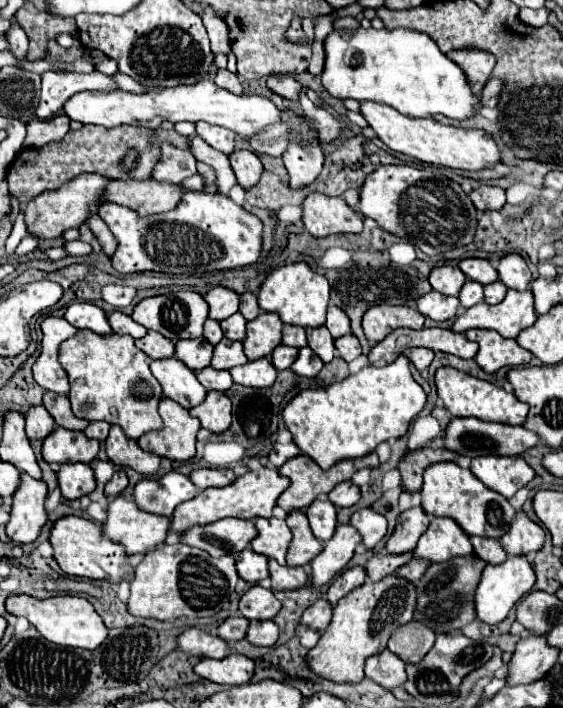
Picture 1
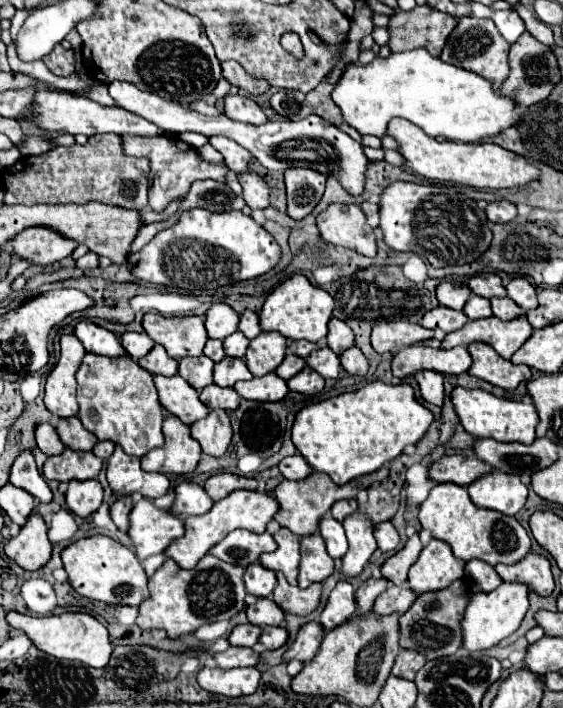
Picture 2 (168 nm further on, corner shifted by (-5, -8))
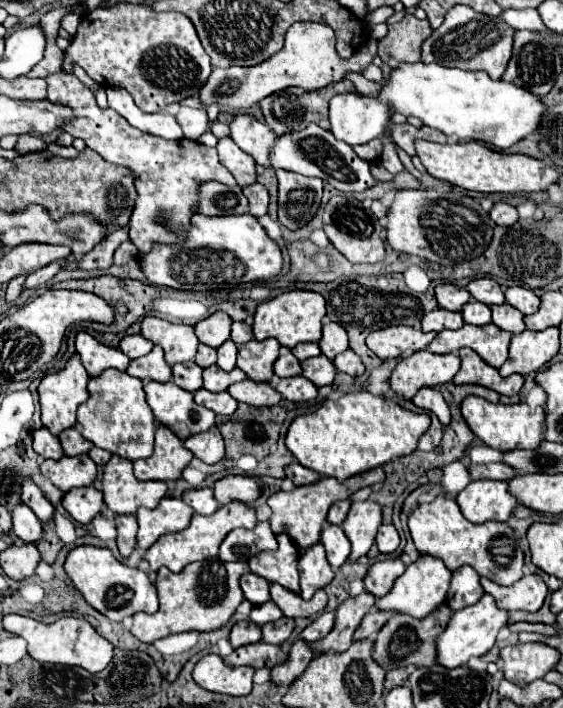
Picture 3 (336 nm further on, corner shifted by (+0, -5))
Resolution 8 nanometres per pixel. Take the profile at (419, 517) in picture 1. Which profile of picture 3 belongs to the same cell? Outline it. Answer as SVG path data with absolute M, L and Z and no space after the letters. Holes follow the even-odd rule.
M391 557L385 561L377 561L369 567L369 573L365 577L365 589L369 593L373 593L375 597L383 597L391 591L395 579L399 575L403 575L405 571L405 563L401 557Z

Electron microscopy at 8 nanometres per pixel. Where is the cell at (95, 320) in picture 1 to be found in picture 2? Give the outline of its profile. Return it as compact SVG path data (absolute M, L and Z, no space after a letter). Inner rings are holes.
M90 320L78 322L74 334L84 344L86 352L108 356L108 358L120 358L120 356L126 354L122 344L120 344L120 338L116 334L108 332L106 328L100 328L100 326L92 324Z

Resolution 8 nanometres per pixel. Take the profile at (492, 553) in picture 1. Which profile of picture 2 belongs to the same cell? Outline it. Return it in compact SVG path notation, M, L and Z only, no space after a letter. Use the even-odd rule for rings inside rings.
M482 560L466 562L466 576L464 576L464 580L466 580L466 586L468 586L470 594L492 592L494 588L498 588L502 584L502 580L496 574L496 570L490 564L482 562Z

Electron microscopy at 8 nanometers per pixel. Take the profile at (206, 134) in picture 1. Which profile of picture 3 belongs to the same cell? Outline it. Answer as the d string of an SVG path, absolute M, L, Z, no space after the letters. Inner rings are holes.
M229 137L219 139L217 151L221 163L233 173L233 177L241 187L255 183L255 159L249 153L245 153L241 147L237 147L233 139Z

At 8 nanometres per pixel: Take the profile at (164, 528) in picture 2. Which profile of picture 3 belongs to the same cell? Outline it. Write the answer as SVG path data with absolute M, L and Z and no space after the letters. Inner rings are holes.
M163 497L155 509L137 509L137 547L149 549L161 535L183 531L195 511L179 497Z

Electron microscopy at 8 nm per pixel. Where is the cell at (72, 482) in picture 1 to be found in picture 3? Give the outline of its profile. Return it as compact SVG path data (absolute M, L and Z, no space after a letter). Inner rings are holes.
M93 485L71 489L63 497L63 507L69 511L69 515L77 523L87 525L93 517L97 517L101 513L103 493L97 491Z

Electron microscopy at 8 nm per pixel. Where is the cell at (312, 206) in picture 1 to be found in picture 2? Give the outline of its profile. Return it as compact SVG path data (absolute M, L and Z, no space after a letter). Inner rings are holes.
M330 204L324 212L318 214L316 224L318 224L320 236L330 244L350 248L350 250L354 250L362 256L370 256L370 258L374 258L378 252L374 230L366 224L366 216L358 204Z

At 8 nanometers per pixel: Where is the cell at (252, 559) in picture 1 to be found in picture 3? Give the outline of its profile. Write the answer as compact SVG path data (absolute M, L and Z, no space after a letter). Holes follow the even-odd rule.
M251 571L241 577L241 589L245 593L245 599L251 601L253 605L261 605L269 601L269 581L261 579Z

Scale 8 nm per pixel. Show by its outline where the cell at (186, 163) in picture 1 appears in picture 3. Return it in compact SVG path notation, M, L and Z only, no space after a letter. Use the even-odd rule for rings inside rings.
M59 71L47 75L45 81L49 85L49 101L69 103L69 107L77 111L77 119L69 123L65 131L73 137L81 137L109 163L129 167L135 173L135 187L139 199L129 221L129 237L141 255L149 251L153 241L177 243L177 239L185 237L185 231L189 229L189 219L195 213L199 183L219 181L225 185L235 185L233 175L219 163L217 149L205 147L189 139L165 141L161 137L135 129L111 107L101 109L95 101L93 91L83 85L73 73Z

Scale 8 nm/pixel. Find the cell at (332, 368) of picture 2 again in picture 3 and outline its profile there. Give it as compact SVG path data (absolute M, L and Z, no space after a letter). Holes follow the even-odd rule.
M317 355L317 357L309 357L301 363L303 367L303 375L313 381L317 387L323 387L323 385L331 385L333 379L335 379L335 365L331 363L331 359L327 359L325 355Z

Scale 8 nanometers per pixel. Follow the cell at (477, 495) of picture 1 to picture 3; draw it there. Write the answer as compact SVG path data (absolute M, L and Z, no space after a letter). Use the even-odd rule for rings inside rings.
M437 495L431 503L417 505L409 517L409 531L419 553L441 557L451 571L459 569L461 565L471 565L481 577L497 579L501 585L521 579L525 555L521 549L517 549L517 535L509 523L471 523L459 511L457 501L447 495Z

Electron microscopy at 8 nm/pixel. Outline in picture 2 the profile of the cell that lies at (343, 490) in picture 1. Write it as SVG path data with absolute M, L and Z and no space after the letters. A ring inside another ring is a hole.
M338 500L338 502L332 506L330 514L332 514L338 522L342 522L346 516L350 516L352 512L356 512L356 508L358 508L358 502L356 502L356 500Z

